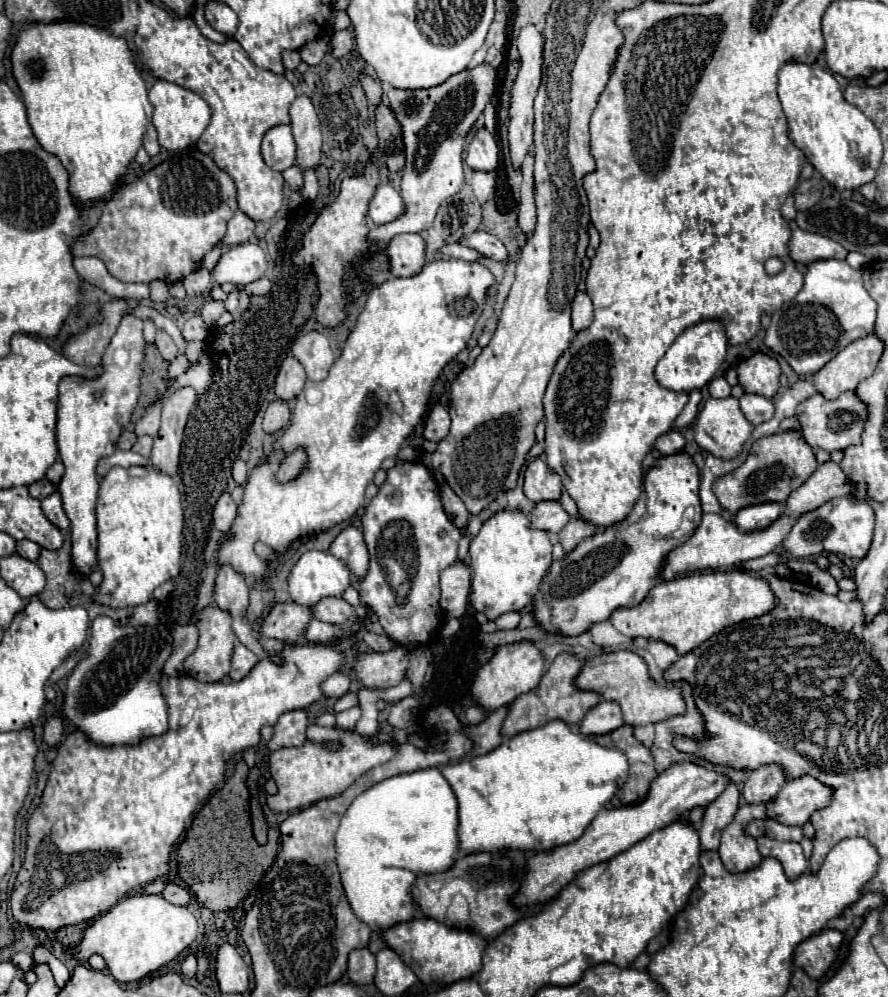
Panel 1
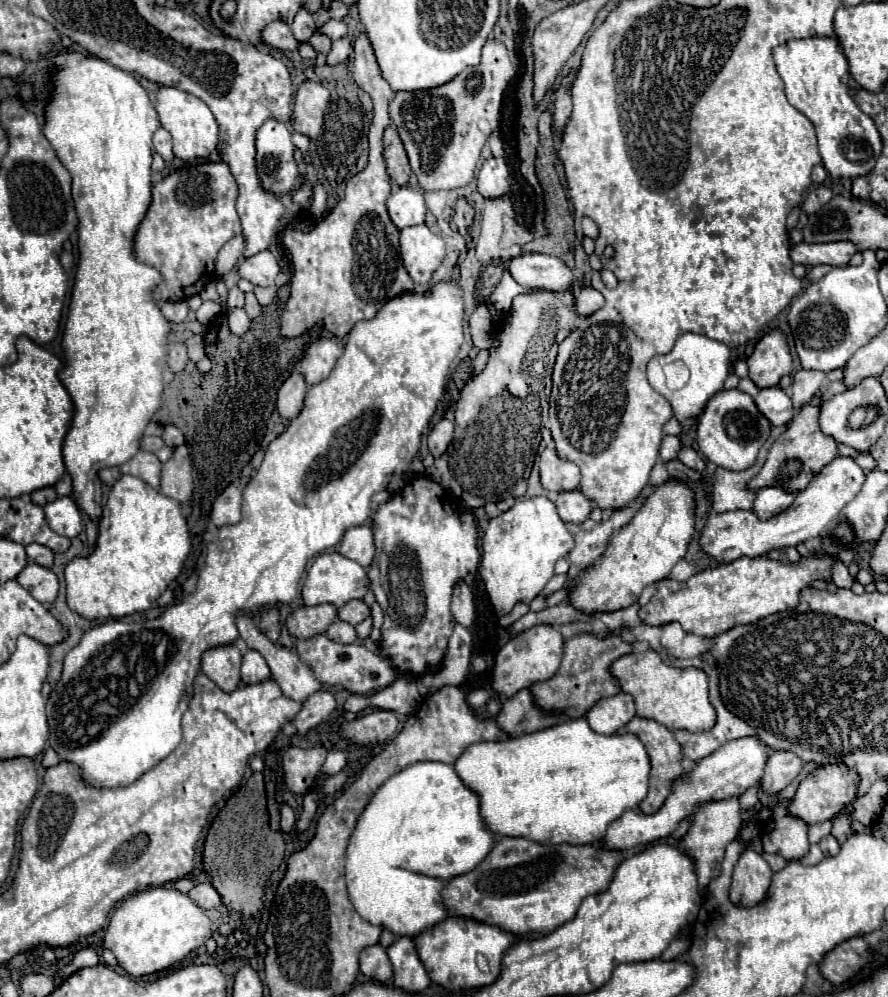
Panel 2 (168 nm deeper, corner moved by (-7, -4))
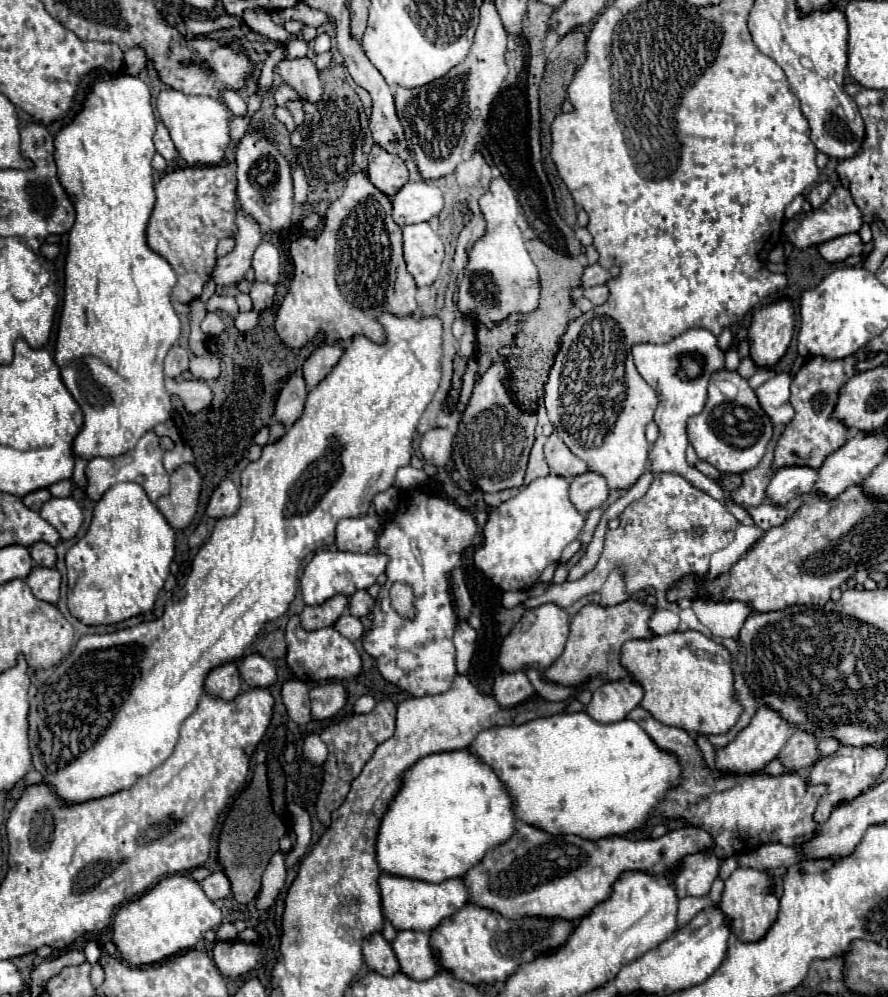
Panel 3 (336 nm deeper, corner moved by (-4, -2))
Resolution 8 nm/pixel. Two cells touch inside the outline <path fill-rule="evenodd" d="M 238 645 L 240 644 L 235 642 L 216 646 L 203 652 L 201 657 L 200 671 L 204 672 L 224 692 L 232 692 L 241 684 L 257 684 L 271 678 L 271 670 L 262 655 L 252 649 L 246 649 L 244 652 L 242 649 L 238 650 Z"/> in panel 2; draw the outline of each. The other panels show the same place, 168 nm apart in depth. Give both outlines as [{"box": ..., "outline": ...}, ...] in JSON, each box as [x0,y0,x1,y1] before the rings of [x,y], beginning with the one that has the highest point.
[{"box":[200,642,243,692],"outline":[[[238,642],[216,646],[203,652],[200,671],[224,690],[232,692],[241,685],[241,662],[243,650],[238,650]]]},{"box":[241,650,271,685],"outline":[[[244,650],[241,662],[241,683],[243,685],[257,684],[268,678],[271,678],[271,670],[262,655],[256,650]]]}]

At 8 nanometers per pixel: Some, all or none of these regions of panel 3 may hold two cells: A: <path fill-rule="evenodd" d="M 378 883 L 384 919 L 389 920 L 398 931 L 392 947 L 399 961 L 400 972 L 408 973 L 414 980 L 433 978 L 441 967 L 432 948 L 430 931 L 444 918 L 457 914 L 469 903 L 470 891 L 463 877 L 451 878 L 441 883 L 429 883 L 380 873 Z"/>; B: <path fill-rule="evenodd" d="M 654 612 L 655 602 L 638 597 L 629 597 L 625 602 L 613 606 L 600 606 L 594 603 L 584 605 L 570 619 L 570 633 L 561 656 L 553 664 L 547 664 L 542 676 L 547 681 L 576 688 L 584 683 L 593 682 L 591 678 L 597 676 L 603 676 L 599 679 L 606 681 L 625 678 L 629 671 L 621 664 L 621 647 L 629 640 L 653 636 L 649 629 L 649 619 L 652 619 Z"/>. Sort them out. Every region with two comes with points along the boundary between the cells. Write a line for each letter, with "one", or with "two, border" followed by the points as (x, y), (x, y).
A: two, border (398, 931), (420, 930), (429, 933)
B: one

